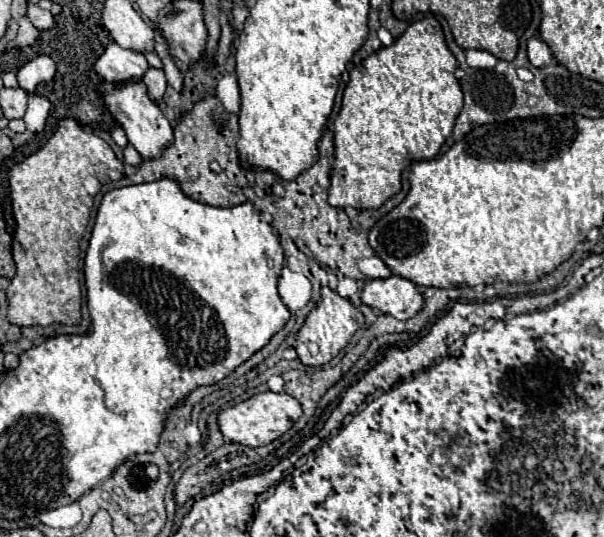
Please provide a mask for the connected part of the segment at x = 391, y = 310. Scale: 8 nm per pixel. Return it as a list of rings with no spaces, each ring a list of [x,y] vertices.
[[[399,276],[367,280],[361,290],[361,302],[373,310],[391,314],[397,320],[409,320],[423,308],[421,290]]]

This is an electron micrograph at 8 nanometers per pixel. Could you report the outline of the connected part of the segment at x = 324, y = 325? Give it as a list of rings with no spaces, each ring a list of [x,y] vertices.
[[[323,286],[321,288],[321,300],[307,314],[307,318],[305,318],[305,322],[299,328],[297,338],[295,338],[295,350],[297,350],[301,364],[305,364],[305,366],[327,364],[333,356],[337,356],[339,350],[343,350],[349,344],[349,340],[353,338],[353,334],[361,326],[363,326],[361,312],[355,310],[347,298],[341,298],[337,292]]]

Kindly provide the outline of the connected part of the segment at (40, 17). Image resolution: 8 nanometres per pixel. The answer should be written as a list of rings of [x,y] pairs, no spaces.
[[[31,6],[27,10],[27,16],[31,20],[31,24],[37,28],[37,30],[47,30],[49,26],[53,26],[53,14],[47,12],[47,10],[41,10],[37,6]]]

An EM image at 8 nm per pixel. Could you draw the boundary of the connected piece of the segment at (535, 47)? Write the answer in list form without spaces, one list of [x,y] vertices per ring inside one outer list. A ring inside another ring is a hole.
[[[533,36],[527,44],[527,52],[529,52],[529,60],[531,66],[547,66],[553,58],[551,48],[541,40],[541,36]]]

